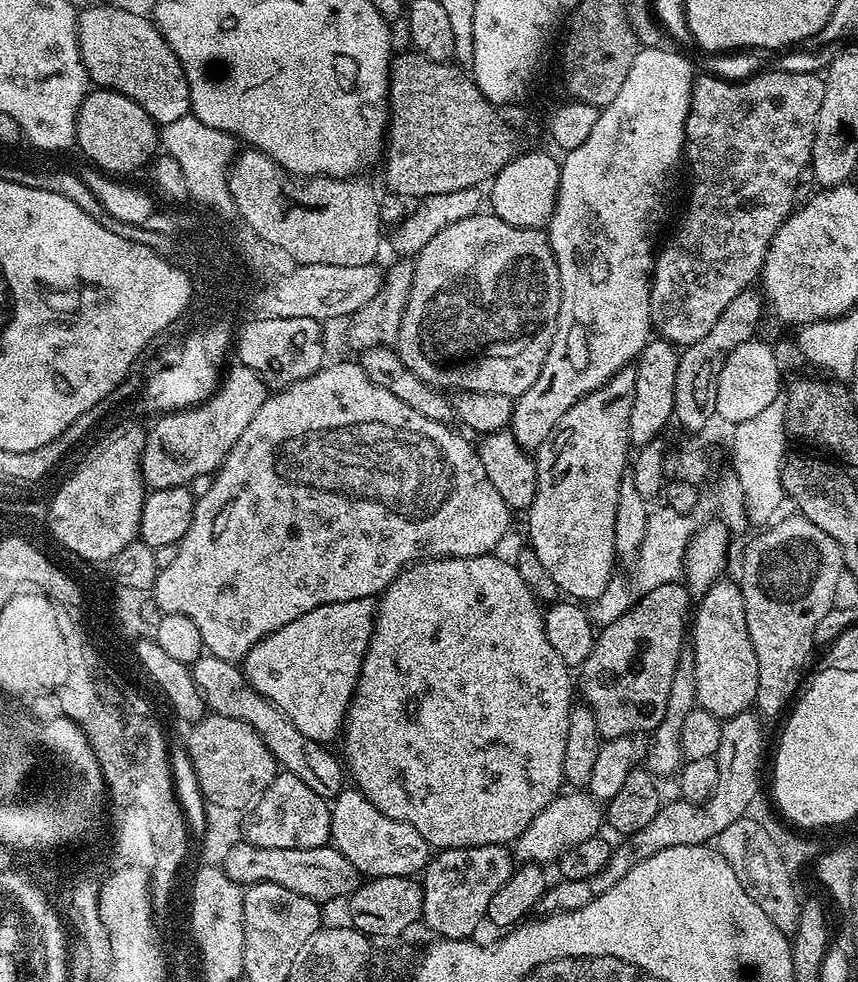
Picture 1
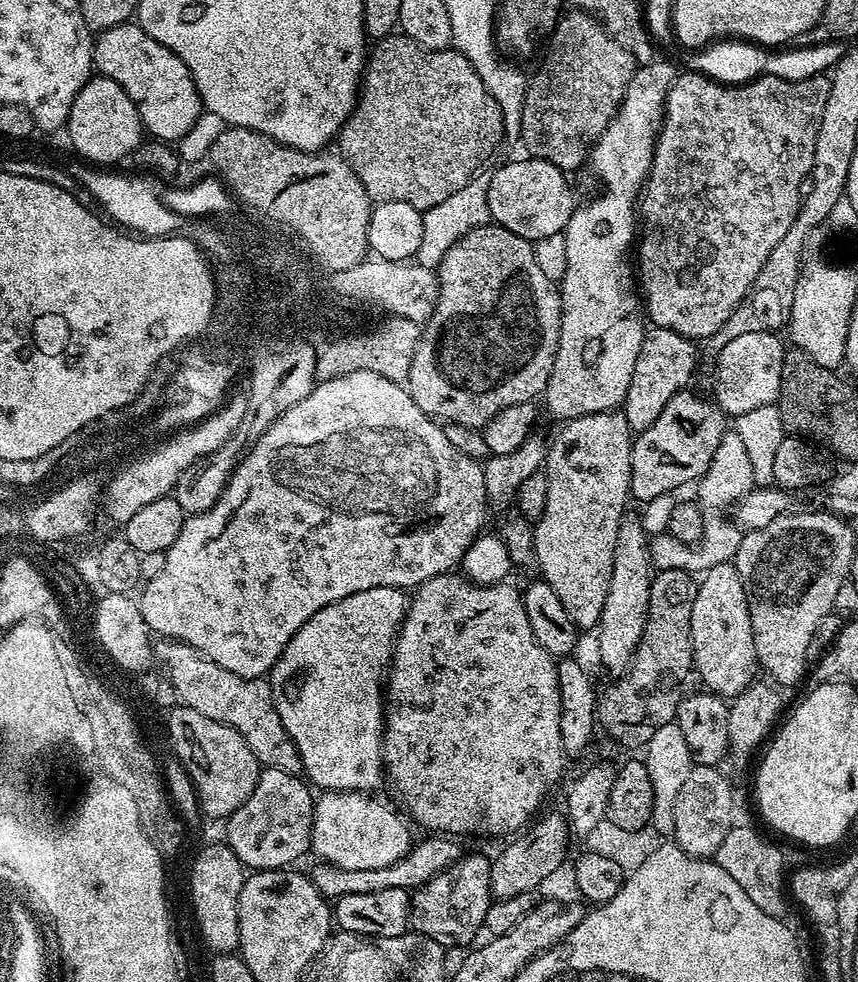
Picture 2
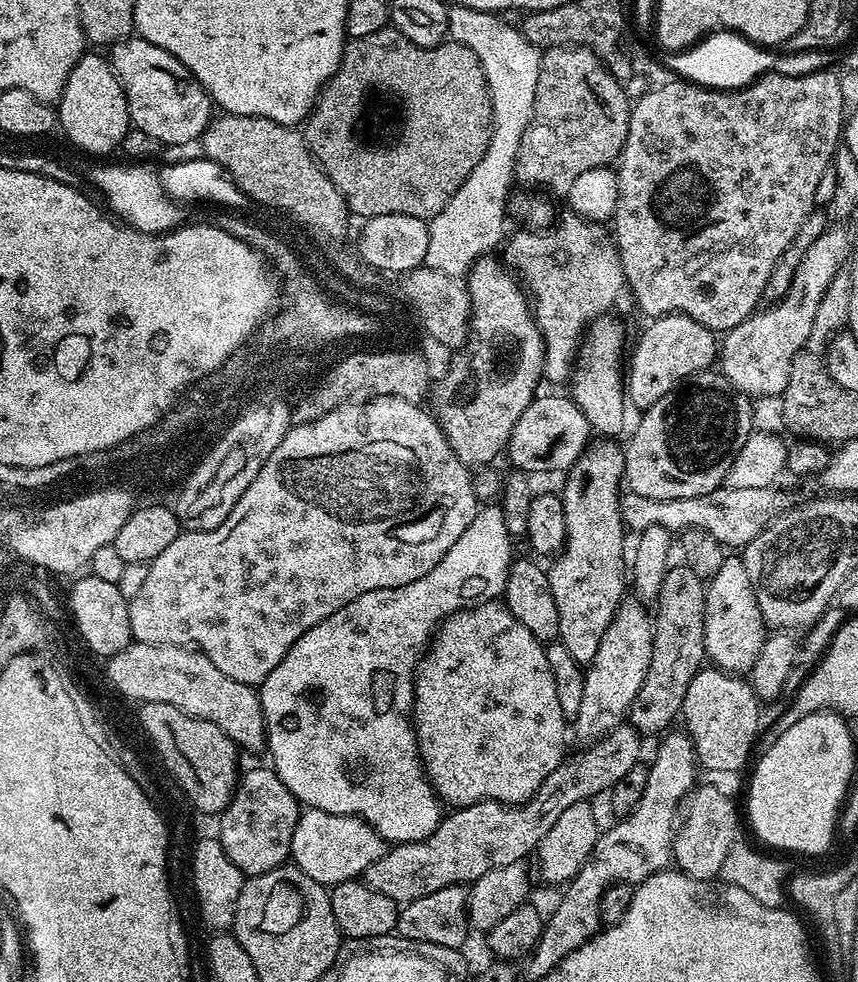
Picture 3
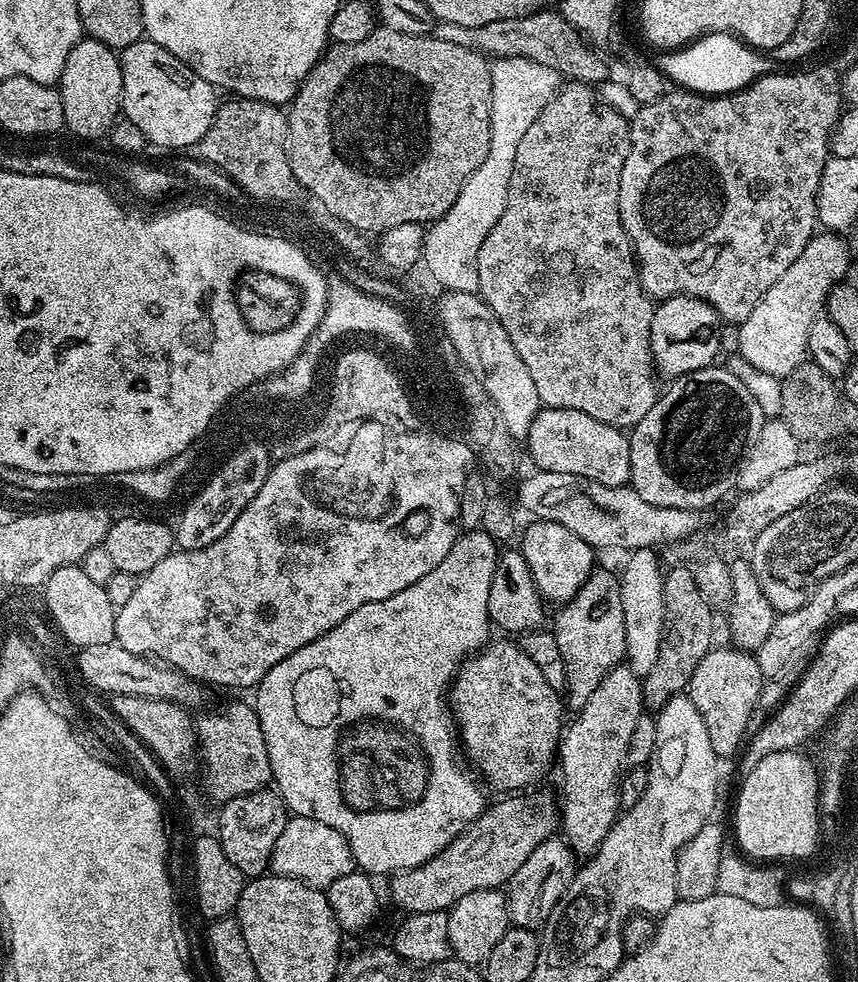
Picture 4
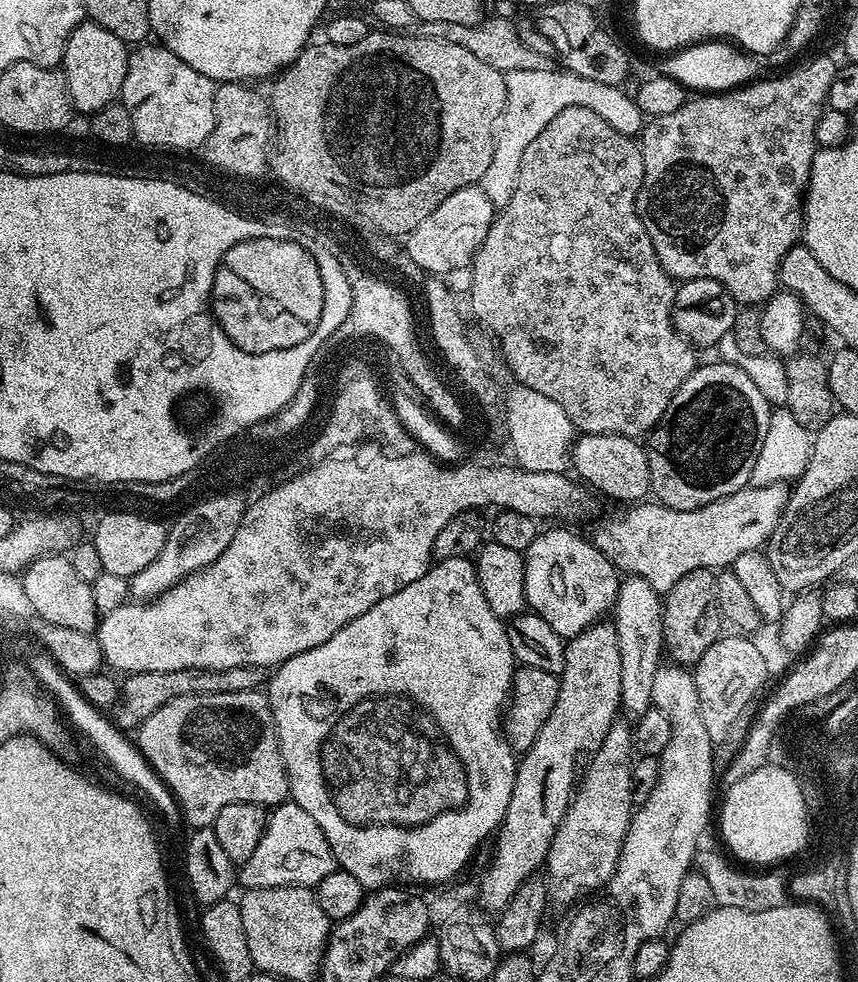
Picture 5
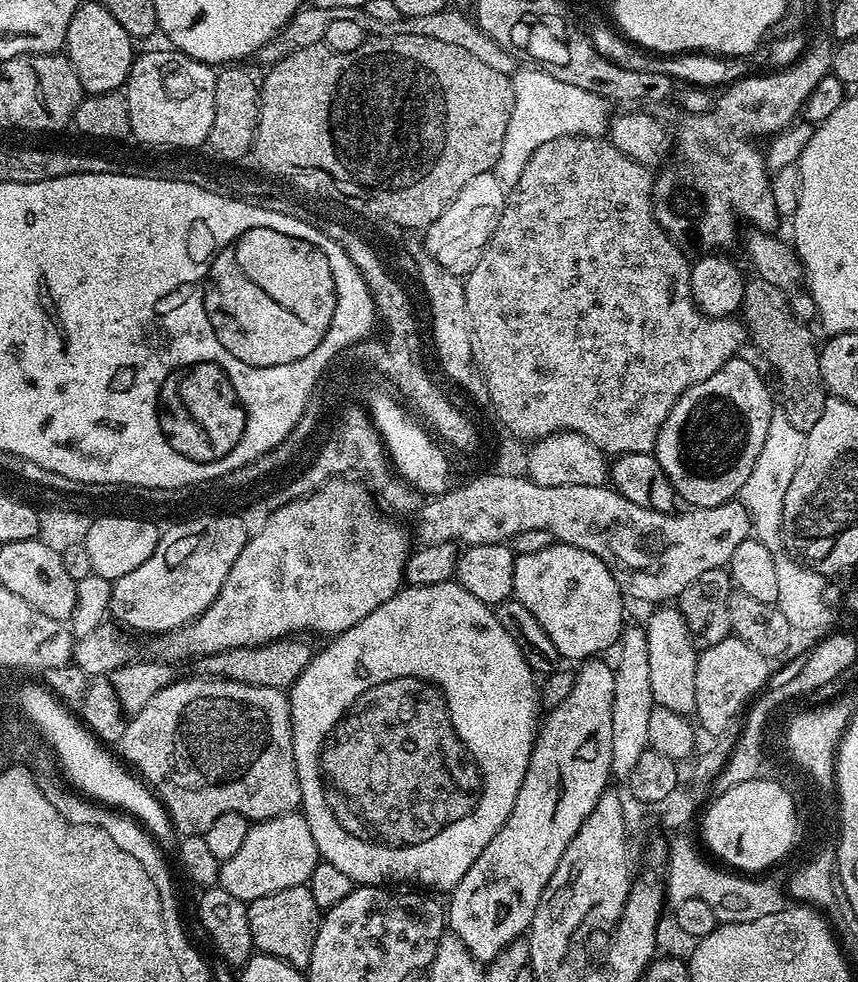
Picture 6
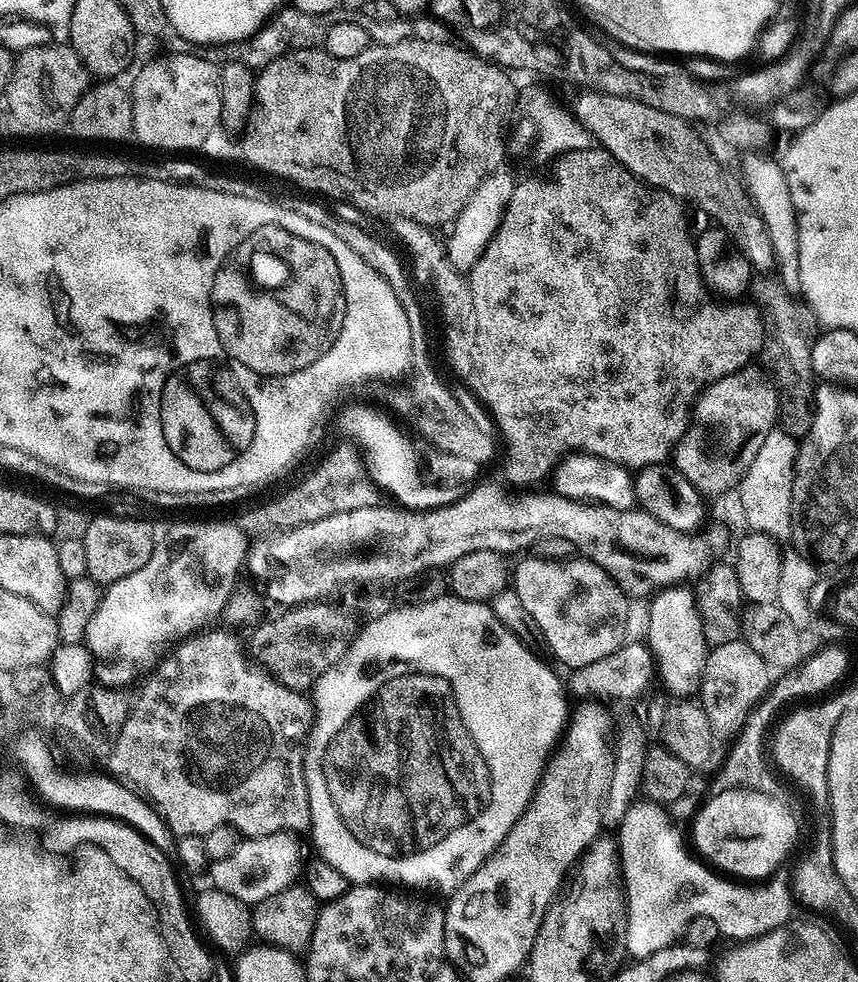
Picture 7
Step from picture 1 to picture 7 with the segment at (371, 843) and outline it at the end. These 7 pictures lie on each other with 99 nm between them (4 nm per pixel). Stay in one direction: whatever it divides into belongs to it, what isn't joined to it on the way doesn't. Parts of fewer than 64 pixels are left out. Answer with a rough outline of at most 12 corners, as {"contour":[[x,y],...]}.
{"contour":[[241,839],[211,861],[211,887],[249,906],[293,887],[299,839]]}

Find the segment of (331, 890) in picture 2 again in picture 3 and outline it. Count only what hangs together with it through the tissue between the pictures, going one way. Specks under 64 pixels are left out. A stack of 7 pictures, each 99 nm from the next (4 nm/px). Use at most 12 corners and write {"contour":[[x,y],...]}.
{"contour":[[631,724],[569,755],[525,804],[457,807],[362,883],[405,906],[527,861],[574,802],[641,763]]}

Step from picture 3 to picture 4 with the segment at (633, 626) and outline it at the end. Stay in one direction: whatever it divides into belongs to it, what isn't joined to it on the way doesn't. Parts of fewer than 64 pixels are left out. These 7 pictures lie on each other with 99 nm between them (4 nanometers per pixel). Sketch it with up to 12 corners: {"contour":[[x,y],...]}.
{"contour":[[608,671],[558,745],[563,839],[591,856],[621,811],[641,677]]}

